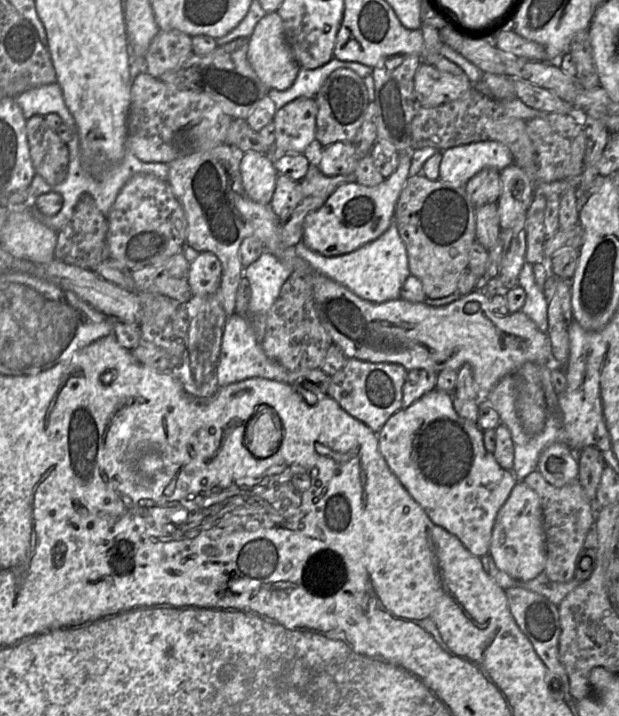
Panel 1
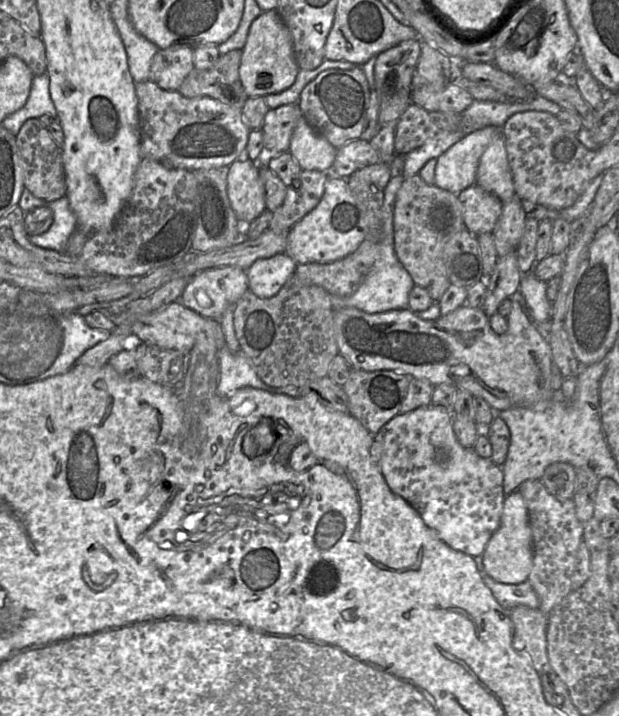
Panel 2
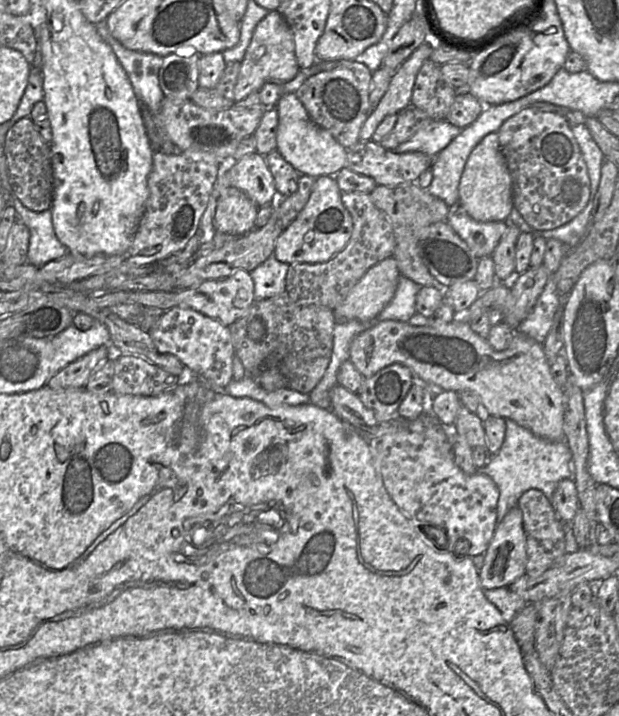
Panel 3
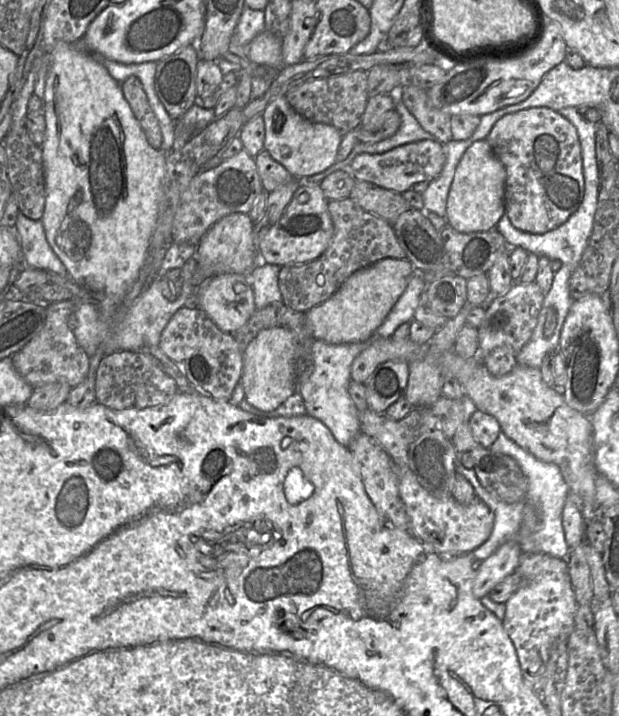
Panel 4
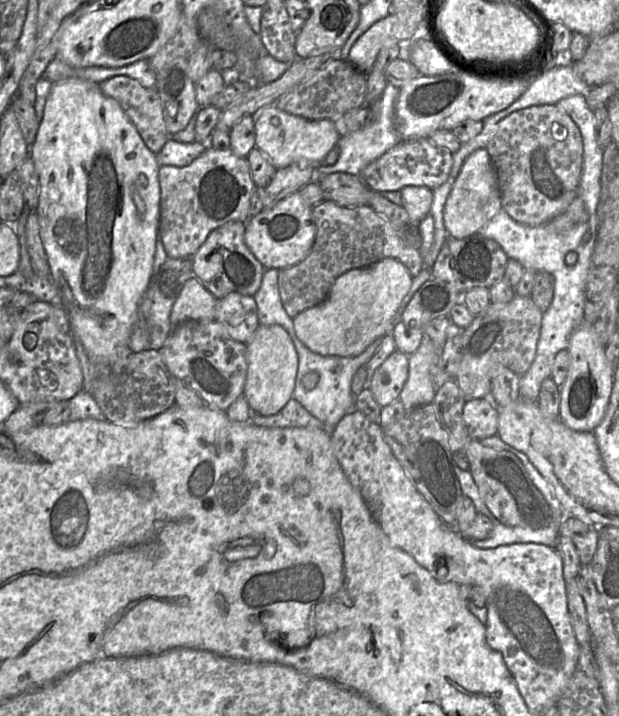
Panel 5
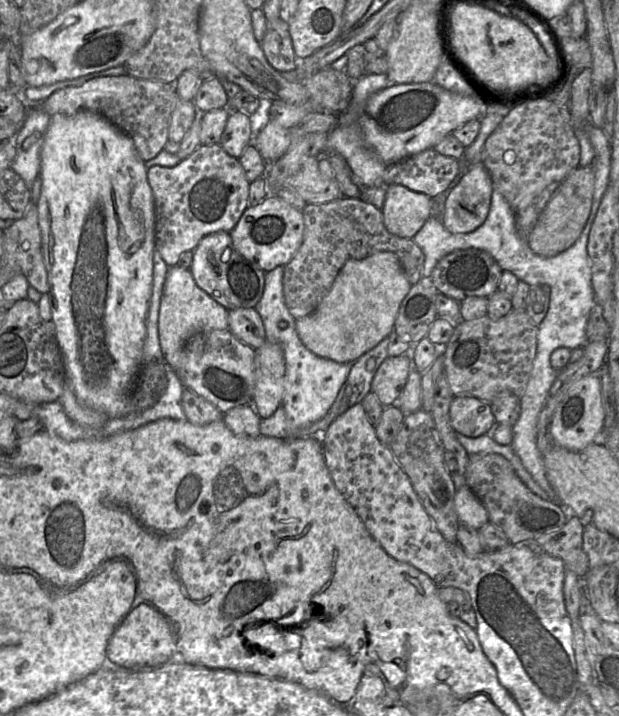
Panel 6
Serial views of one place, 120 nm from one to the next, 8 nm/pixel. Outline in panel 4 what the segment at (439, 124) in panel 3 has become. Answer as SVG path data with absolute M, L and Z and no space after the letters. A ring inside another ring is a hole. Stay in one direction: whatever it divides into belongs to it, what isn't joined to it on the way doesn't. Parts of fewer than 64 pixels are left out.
M396 102L394 110L400 116L400 126L393 136L375 143L358 141L345 159L336 161L323 172L307 178L298 178L299 186L306 185L306 183L320 183L326 176L334 171L341 169L348 170L353 159L359 154L381 154L404 144L425 139L436 140L430 133L421 127L417 119L410 113L403 102Z

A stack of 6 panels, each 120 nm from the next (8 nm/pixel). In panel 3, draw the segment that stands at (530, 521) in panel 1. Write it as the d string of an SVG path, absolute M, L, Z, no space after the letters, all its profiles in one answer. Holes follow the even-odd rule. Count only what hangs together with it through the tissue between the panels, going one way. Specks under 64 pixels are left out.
M518 506L512 508L497 525L484 556L484 563L479 571L480 584L484 590L508 587L526 573L526 537L522 511Z

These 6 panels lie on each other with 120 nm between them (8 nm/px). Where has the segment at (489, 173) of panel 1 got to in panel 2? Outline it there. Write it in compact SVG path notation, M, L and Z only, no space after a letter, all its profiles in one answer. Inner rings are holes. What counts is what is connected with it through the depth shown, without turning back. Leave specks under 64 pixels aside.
M474 184L458 194L463 222L474 236L492 233L501 215L502 202L495 195Z

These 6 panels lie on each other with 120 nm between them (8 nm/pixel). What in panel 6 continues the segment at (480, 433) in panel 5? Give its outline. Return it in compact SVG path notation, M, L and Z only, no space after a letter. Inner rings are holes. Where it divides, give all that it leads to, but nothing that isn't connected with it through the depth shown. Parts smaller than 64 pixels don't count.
M454 397L449 417L454 431L466 437L489 434L496 426L491 404L474 397Z

